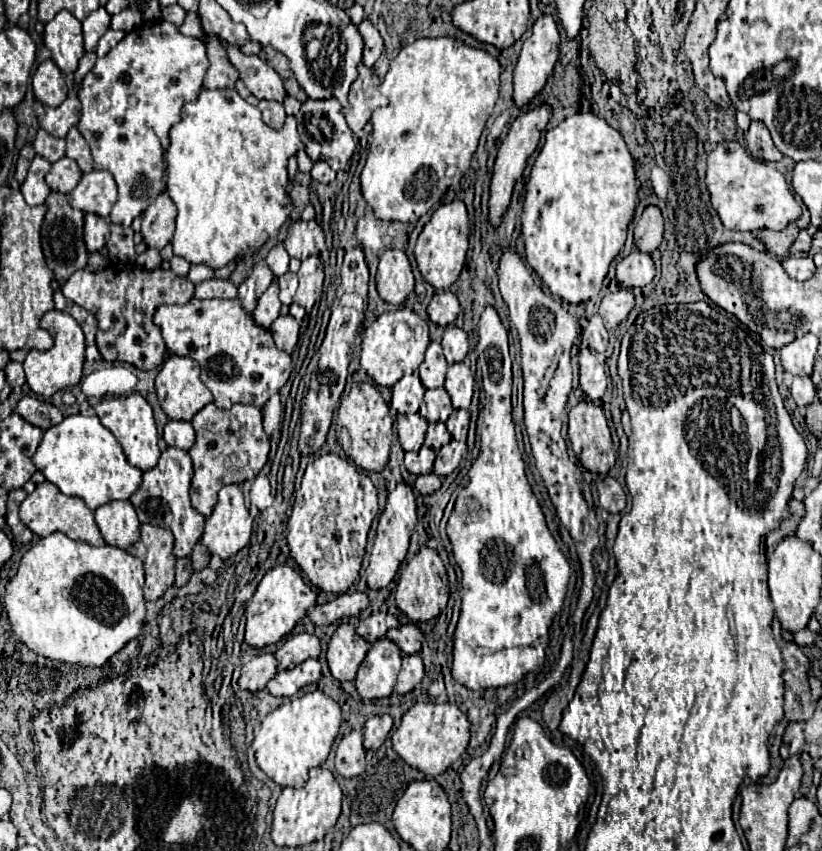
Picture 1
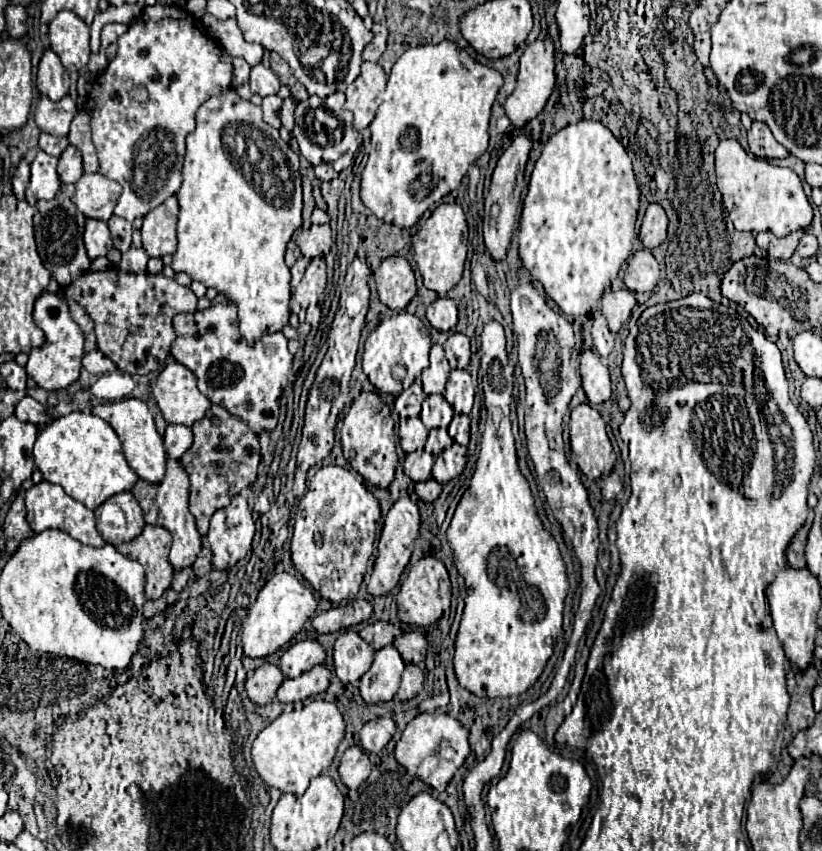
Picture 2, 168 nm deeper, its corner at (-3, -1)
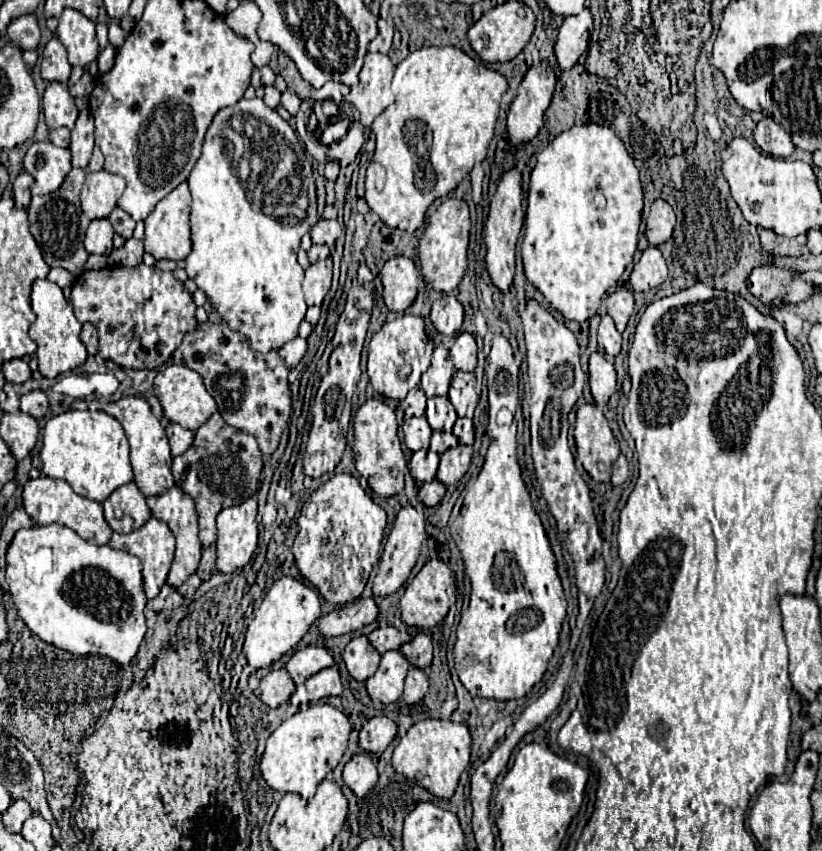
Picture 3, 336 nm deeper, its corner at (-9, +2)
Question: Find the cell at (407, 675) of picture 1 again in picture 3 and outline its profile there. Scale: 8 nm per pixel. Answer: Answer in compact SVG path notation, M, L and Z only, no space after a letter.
M411 667L409 673L407 673L407 679L405 679L405 693L403 693L401 699L407 705L413 705L413 703L417 703L417 701L421 701L425 697L427 687L429 687L427 673L423 669L419 669L419 667Z

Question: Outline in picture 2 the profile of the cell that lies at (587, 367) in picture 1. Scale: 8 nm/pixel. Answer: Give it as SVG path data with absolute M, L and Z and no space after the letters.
M585 350L581 354L581 378L583 390L591 404L601 404L611 398L609 368L601 362L601 358L593 350Z

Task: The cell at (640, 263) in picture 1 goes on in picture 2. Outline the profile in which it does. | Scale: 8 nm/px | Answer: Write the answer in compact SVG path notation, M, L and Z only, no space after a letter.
M643 248L629 258L625 270L625 286L629 290L651 292L659 280L661 280L661 270L651 250Z

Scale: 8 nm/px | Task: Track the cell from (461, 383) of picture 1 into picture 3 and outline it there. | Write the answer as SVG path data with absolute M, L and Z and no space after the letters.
M455 371L449 387L449 399L459 417L473 417L473 411L479 401L479 395L475 391L475 375L465 371Z

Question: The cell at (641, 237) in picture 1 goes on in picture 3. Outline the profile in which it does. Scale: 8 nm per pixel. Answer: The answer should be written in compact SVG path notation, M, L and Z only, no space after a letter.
M655 199L651 205L651 213L647 219L647 239L651 245L661 245L665 243L675 227L675 213L671 205L663 199Z

